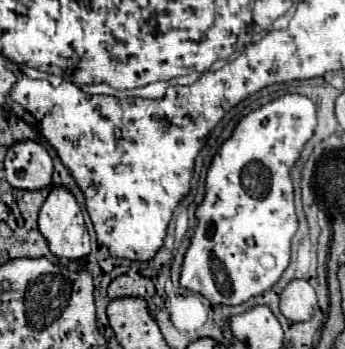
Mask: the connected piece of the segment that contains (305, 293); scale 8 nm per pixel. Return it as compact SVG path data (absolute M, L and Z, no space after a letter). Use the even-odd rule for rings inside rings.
M292 279L280 295L280 311L290 321L308 321L316 307L316 293L306 279Z

